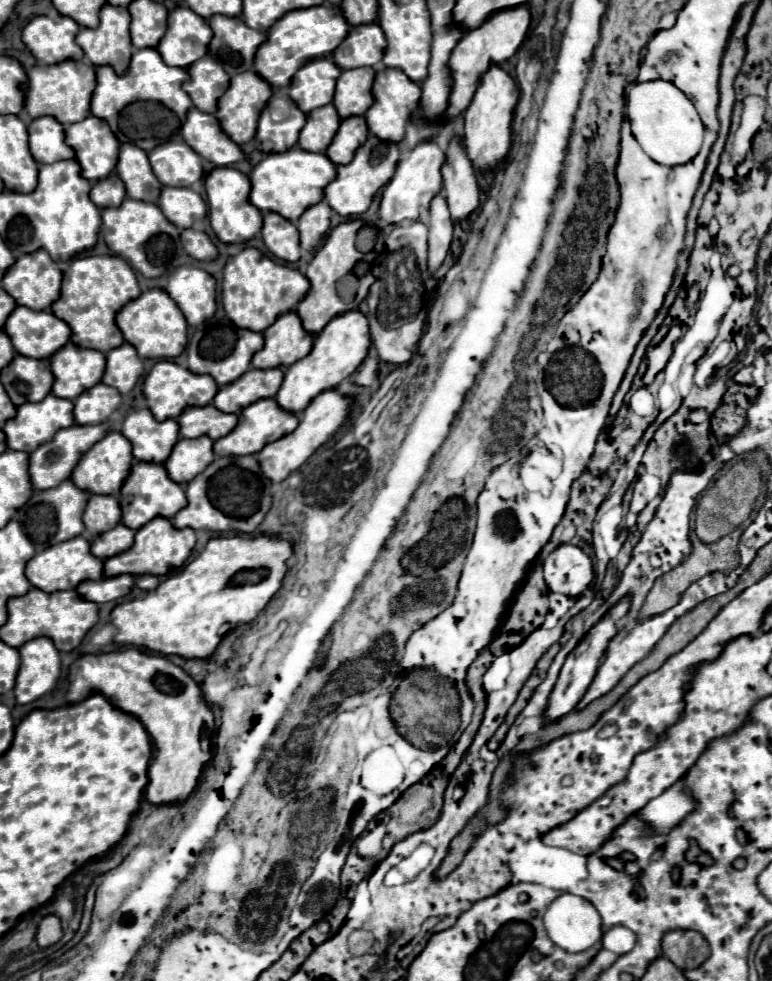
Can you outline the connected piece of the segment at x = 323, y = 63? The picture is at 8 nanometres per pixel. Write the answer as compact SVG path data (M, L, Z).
M328 58L310 60L292 78L290 98L302 112L330 104L340 72L342 70Z

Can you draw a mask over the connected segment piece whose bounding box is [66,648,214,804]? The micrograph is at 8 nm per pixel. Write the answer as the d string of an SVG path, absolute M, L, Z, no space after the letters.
M126 648L110 654L86 654L70 666L66 700L80 702L88 696L102 694L114 706L140 718L154 740L156 758L148 768L150 782L146 800L152 804L168 804L188 798L194 790L204 764L212 756L214 716L208 708L200 686L166 656L146 654L138 648Z

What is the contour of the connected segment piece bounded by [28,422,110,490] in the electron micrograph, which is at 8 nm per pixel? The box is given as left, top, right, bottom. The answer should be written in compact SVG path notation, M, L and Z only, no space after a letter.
M104 422L104 424L98 424L98 426L70 426L70 428L64 428L64 430L58 430L56 436L50 440L50 442L44 442L40 444L32 454L30 454L30 468L28 468L28 474L30 474L30 484L34 490L44 490L44 488L54 488L56 484L64 482L70 478L72 474L72 468L78 464L80 456L92 448L92 444L96 444L96 440L100 440L106 432L110 430L110 422Z

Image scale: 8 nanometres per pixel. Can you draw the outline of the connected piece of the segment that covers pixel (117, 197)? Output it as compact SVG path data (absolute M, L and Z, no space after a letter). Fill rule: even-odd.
M112 172L110 176L98 180L92 184L90 198L98 208L108 208L108 206L120 206L122 200L126 198L124 184L122 180Z

